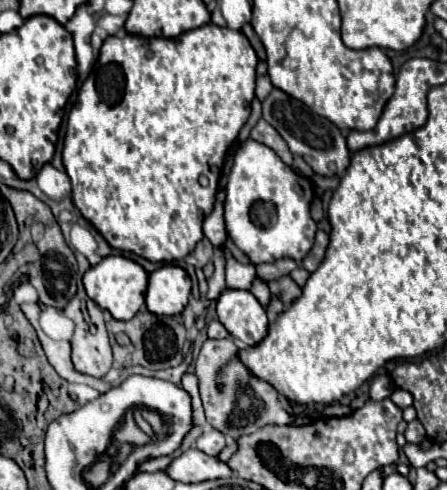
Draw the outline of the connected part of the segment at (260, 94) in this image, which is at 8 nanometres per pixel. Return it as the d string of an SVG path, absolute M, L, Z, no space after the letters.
M259 76L259 78L257 78L257 90L255 90L255 96L257 96L259 100L265 100L265 98L269 96L271 90L273 90L271 80L269 80L267 76Z

